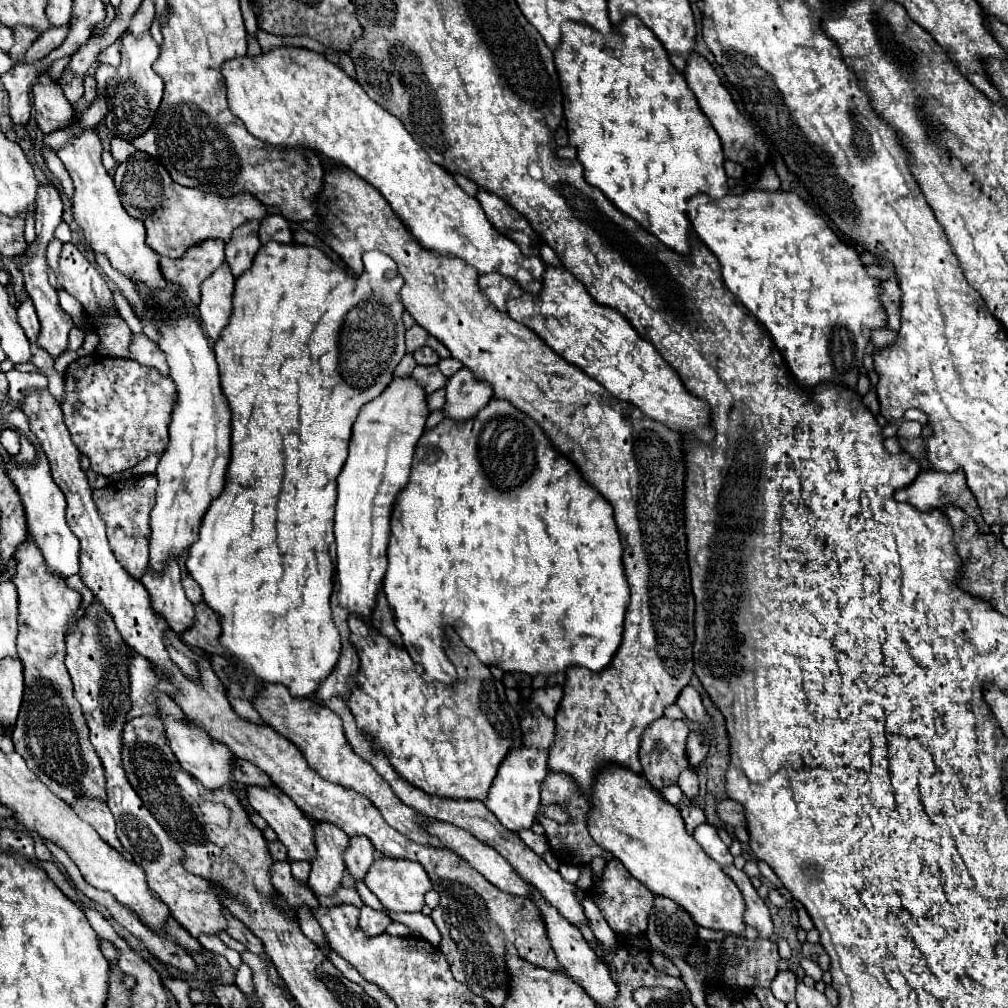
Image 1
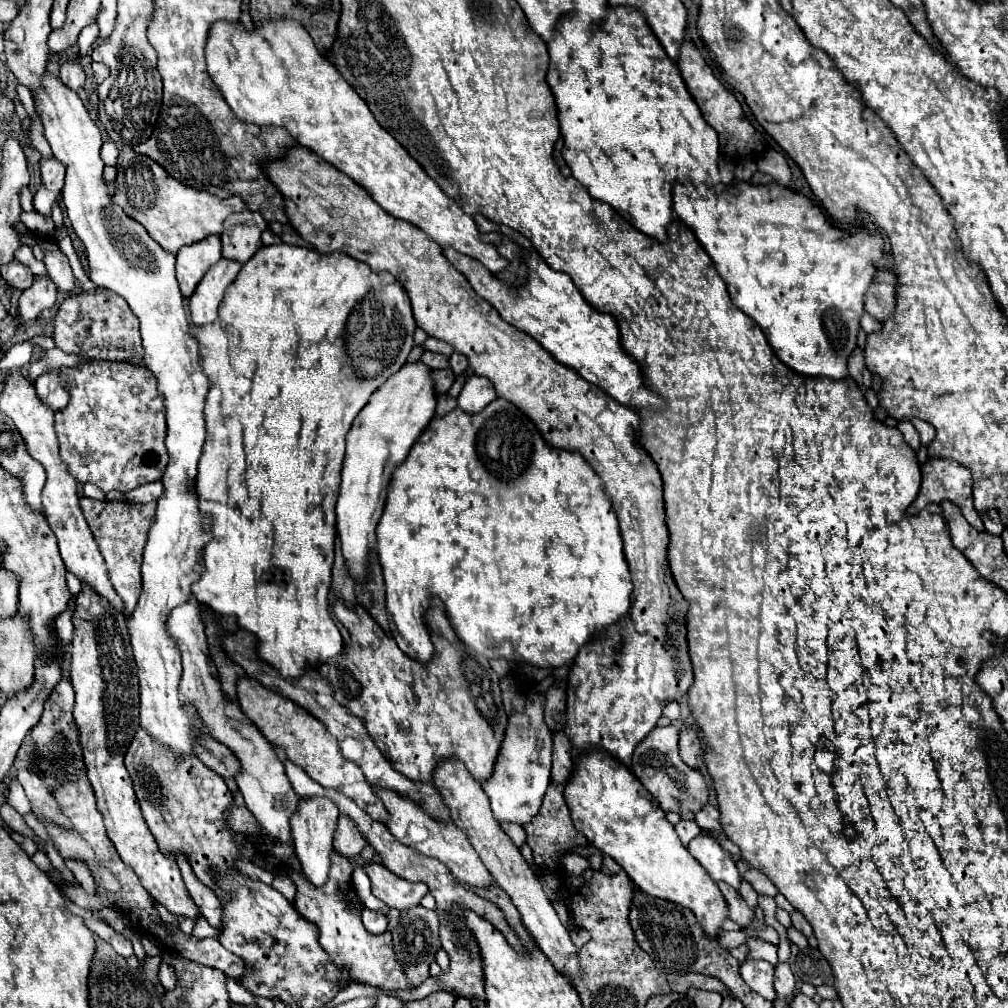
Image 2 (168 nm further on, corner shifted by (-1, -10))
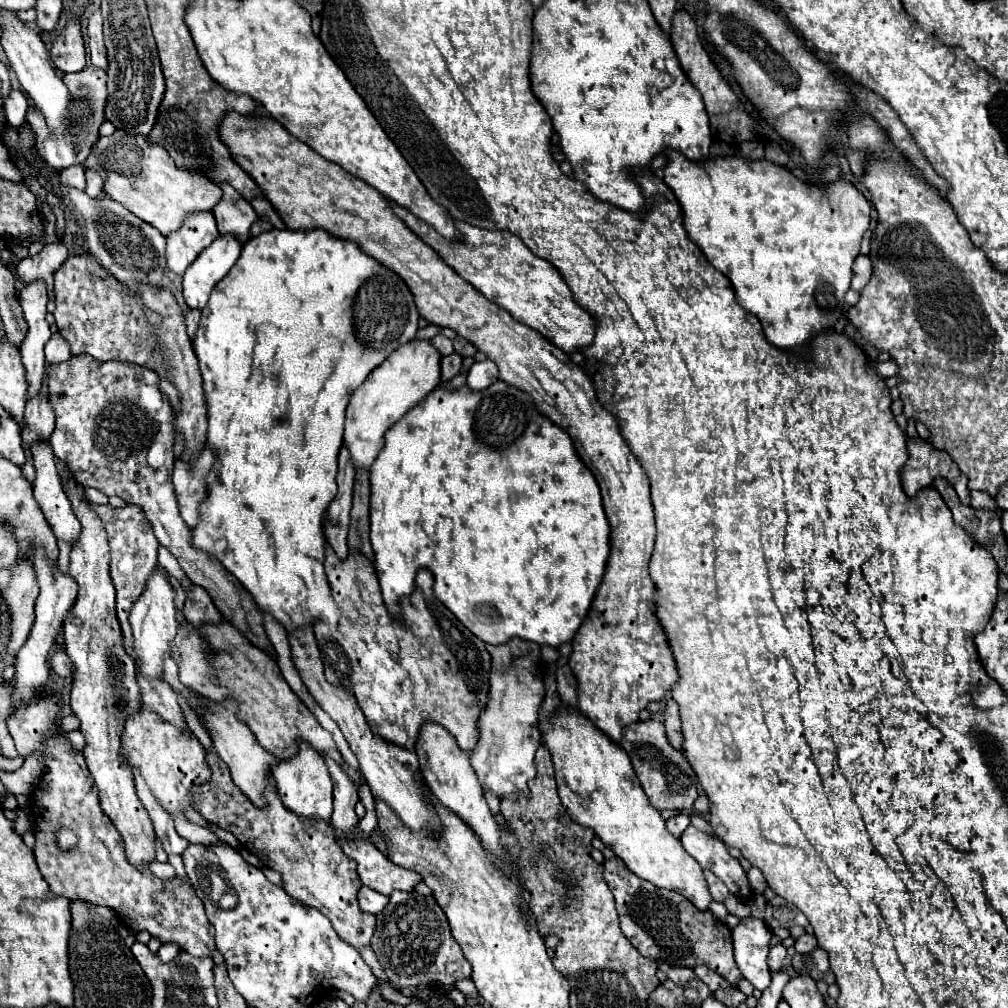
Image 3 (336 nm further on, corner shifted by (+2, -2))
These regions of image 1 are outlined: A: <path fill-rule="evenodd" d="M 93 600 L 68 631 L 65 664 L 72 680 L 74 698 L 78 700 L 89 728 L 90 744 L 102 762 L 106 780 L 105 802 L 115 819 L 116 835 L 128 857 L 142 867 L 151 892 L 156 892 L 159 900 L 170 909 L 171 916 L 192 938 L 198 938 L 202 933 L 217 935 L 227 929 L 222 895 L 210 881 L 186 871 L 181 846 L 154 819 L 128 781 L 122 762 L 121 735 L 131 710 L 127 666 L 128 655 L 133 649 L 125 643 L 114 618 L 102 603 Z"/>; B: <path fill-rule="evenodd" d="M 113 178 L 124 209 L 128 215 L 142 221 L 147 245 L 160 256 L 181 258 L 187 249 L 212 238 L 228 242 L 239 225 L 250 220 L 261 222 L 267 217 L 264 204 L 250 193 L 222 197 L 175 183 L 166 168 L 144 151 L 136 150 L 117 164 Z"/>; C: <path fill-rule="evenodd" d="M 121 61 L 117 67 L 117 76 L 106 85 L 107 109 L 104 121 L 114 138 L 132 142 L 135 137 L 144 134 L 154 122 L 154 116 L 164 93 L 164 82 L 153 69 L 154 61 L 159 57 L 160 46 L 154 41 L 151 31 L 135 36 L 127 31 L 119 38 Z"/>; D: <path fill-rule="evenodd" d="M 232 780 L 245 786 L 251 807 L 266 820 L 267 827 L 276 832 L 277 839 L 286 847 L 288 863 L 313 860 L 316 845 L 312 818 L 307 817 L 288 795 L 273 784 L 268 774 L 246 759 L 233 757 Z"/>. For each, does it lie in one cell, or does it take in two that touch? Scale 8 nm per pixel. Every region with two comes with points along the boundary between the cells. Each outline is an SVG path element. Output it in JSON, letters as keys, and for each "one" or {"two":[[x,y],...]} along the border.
{"A":"one","B":"one","C":"one","D":{"two":[[273,784],[268,787],[262,787],[258,784],[245,786]]}}

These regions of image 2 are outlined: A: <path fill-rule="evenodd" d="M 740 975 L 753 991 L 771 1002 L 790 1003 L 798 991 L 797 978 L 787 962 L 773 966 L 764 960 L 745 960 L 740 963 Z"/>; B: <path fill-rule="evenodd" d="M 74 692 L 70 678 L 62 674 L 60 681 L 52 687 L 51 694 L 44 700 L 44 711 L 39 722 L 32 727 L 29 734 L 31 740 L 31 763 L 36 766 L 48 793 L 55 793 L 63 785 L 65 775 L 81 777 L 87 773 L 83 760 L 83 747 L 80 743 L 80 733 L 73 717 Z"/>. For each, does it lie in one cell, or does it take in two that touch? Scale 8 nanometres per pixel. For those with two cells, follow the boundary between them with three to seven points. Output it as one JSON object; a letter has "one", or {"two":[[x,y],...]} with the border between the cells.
{"A":{"two":[[774,966],[773,989],[776,1000]]},"B":"one"}

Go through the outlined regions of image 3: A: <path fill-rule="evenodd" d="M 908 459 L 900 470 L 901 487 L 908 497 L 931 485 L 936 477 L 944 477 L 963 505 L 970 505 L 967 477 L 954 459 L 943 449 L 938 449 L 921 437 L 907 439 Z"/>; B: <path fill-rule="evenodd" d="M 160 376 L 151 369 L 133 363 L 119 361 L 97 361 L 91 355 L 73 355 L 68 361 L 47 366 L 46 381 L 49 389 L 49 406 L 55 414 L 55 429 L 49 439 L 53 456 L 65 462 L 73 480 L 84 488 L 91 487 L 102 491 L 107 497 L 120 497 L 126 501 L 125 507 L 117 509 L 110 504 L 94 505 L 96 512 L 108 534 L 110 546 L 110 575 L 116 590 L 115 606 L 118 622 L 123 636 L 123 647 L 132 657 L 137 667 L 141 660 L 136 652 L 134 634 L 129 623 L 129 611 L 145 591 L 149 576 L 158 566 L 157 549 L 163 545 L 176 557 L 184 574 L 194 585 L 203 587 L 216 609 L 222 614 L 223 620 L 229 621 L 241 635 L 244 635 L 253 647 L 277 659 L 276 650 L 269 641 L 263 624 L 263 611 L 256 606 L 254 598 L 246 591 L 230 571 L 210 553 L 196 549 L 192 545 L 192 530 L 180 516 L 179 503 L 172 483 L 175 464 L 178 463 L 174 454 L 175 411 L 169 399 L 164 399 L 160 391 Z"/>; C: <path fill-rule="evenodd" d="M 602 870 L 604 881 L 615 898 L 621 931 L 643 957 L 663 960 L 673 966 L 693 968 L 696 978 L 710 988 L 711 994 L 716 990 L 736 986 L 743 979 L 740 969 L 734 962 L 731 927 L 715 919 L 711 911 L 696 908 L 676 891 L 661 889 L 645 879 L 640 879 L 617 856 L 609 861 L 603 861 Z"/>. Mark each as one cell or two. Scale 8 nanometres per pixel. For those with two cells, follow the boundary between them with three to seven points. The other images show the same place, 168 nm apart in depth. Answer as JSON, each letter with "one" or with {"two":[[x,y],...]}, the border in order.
{"A":"one","B":{"two":[[127,504],[134,503],[140,509],[159,544]]},"C":{"two":[[693,968],[696,965],[704,965],[711,968],[732,986]]}}

